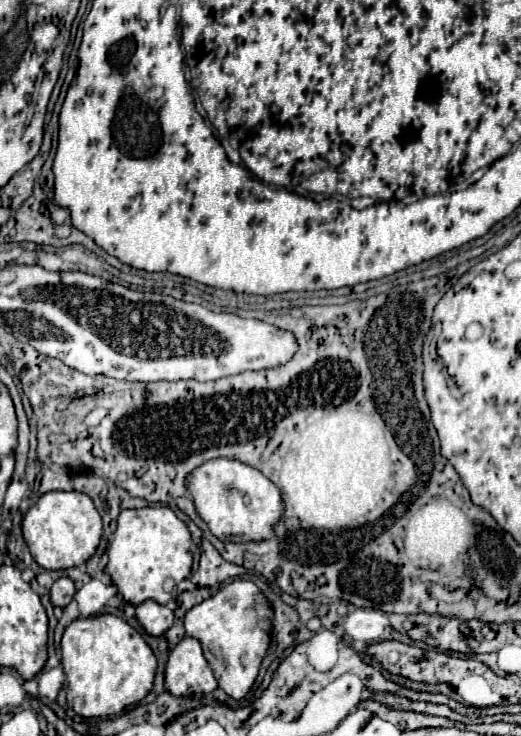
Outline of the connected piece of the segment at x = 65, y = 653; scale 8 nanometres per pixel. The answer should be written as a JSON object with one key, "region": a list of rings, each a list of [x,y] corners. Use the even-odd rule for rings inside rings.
{"region":[[[114,614],[76,618],[66,626],[60,650],[68,704],[84,718],[120,714],[152,690],[156,656],[138,630]]]}

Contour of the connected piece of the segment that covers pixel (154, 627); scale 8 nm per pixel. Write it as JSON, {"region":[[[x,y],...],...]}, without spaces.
{"region":[[[146,600],[136,606],[136,618],[148,634],[162,636],[172,626],[174,614],[168,606],[162,606],[154,600]]]}

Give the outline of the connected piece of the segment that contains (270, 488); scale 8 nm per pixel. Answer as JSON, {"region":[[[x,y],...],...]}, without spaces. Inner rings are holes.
{"region":[[[212,458],[200,464],[188,472],[186,488],[196,512],[222,542],[248,542],[272,536],[272,526],[284,510],[280,490],[258,468],[234,458]]]}

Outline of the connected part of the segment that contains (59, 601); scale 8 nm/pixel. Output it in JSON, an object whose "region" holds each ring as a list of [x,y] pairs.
{"region":[[[62,576],[62,578],[58,578],[58,580],[52,584],[52,588],[50,588],[50,600],[52,600],[54,606],[64,608],[64,606],[70,604],[74,592],[76,592],[76,590],[74,590],[74,582],[72,582],[68,576]]]}

